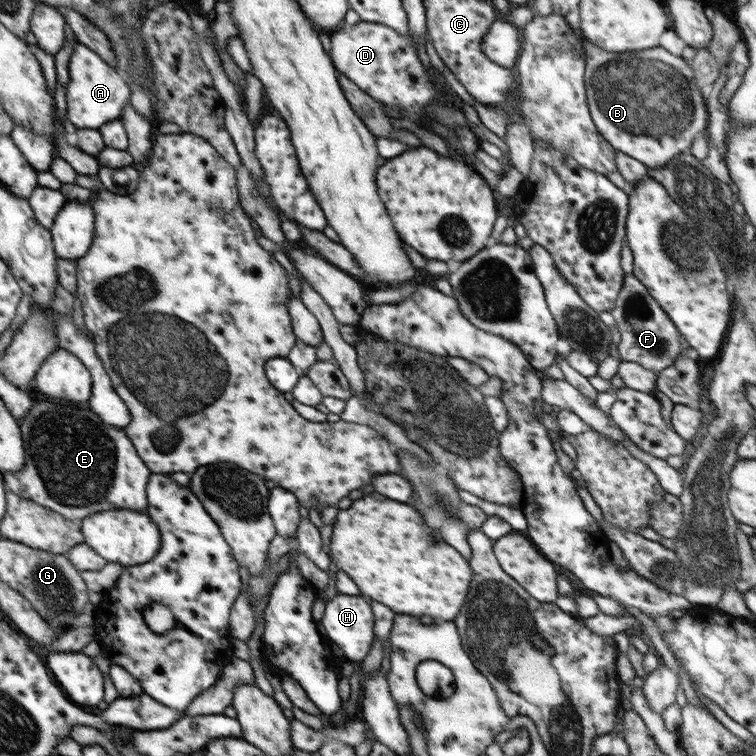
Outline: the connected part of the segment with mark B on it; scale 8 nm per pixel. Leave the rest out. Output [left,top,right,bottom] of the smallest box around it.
[583,39,709,169]

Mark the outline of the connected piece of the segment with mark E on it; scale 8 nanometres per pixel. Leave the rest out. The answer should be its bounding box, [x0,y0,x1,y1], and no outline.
[3,401,150,520]

